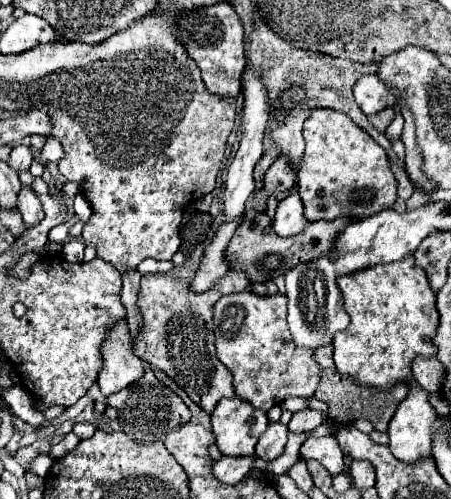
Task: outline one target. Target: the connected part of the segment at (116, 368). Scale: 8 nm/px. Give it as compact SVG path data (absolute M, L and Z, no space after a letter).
M116 323L102 347L104 367L98 375L100 391L110 397L144 375L144 363L130 351L130 331L126 323Z

